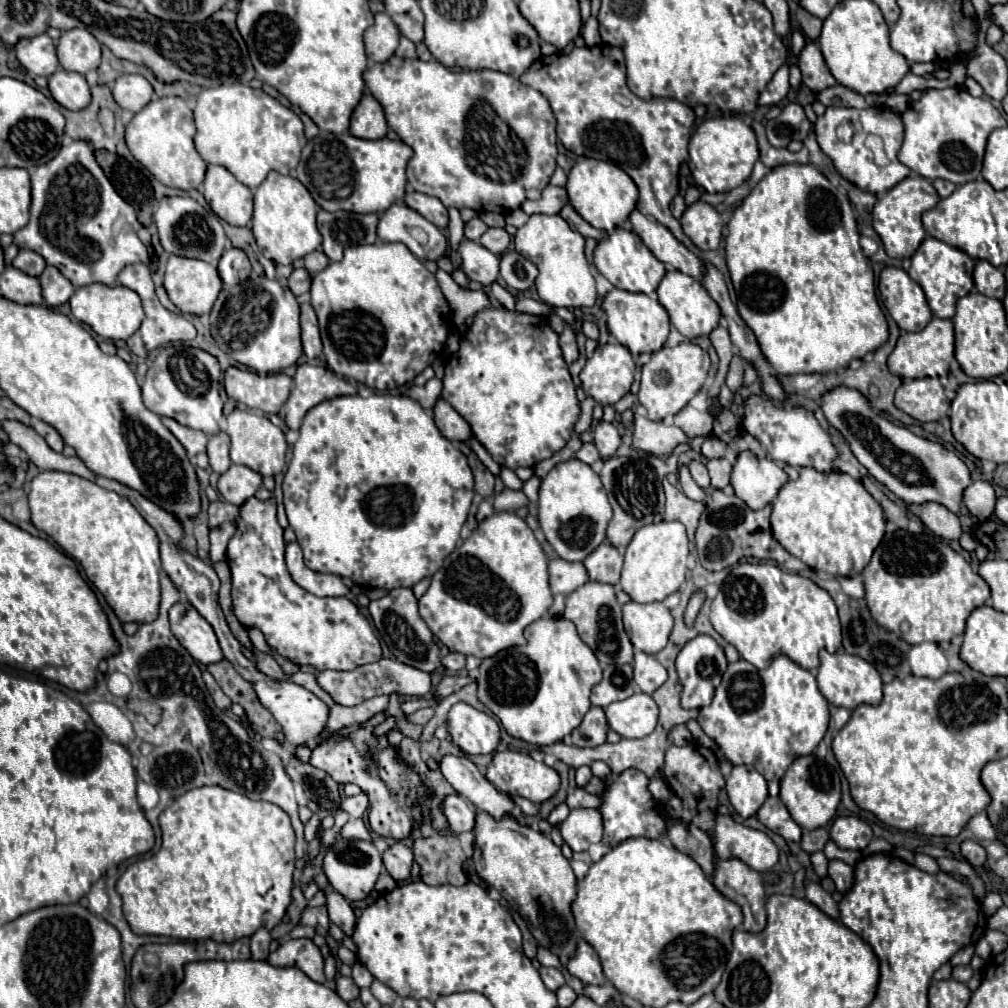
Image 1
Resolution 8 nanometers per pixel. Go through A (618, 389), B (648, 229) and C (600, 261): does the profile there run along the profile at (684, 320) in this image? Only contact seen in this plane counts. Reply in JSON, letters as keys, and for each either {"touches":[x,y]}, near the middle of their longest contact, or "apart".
{"A":"apart","B":{"touches":[686,273]},"C":{"touches":[660,281]}}

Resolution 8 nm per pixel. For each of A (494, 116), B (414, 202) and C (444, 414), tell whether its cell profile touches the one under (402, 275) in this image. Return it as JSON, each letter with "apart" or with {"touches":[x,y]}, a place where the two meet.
{"A":"apart","B":"apart","C":"apart"}

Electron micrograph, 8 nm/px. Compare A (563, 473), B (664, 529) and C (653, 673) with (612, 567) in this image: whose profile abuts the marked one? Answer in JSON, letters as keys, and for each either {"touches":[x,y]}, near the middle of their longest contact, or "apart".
{"A":{"touches":[594,549]},"B":{"touches":[621,568]},"C":"apart"}

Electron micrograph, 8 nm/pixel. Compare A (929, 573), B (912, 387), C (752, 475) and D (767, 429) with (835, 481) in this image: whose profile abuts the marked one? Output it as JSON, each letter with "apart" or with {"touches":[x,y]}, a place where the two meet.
{"A":{"touches":[873,552]},"B":"apart","C":{"touches":[779,491]},"D":{"touches":[817,469]}}

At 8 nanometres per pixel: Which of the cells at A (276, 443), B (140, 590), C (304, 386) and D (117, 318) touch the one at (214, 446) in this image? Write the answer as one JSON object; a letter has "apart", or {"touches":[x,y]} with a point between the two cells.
{"A":{"touches":[229,445]},"B":"apart","C":"apart","D":"apart"}

